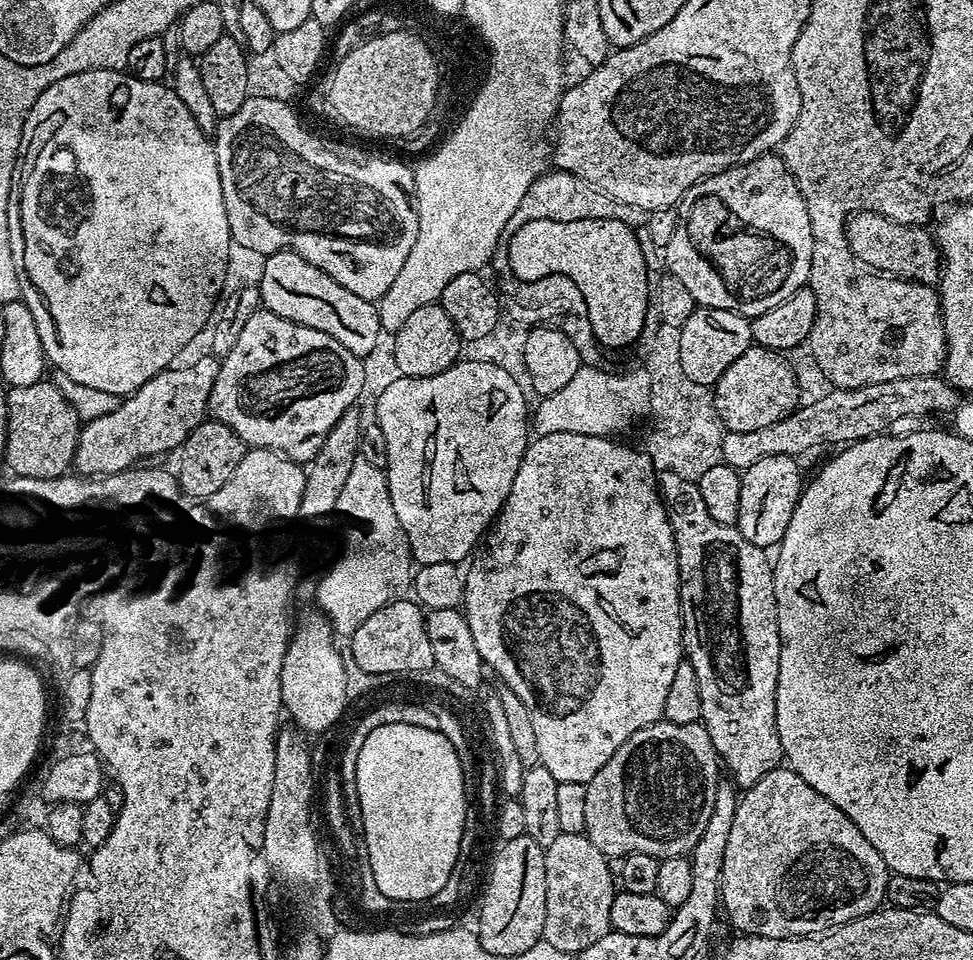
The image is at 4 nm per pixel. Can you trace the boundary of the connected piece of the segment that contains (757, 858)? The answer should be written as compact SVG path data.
M781 766L770 770L754 786L743 789L742 795L736 801L734 810L734 823L730 825L730 839L726 841L726 854L722 858L722 874L720 875L720 903L722 912L728 915L728 920L737 929L737 933L745 936L761 936L762 938L778 938L779 940L789 940L791 936L815 936L823 934L839 924L845 924L851 920L857 920L863 916L869 916L870 913L877 911L885 903L888 895L889 870L882 854L866 842L866 834L830 802L830 798L822 798L814 786L810 786L806 781L794 771L793 768Z

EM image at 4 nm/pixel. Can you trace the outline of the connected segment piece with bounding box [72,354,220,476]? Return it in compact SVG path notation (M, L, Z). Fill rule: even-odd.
M211 354L200 356L189 368L169 366L150 382L146 382L137 392L121 399L118 407L110 410L110 414L102 414L102 418L83 421L78 444L72 458L72 468L81 476L105 476L118 474L122 470L142 462L146 456L156 456L159 452L175 453L186 438L206 418L210 390L214 390L214 378L218 378L220 360Z

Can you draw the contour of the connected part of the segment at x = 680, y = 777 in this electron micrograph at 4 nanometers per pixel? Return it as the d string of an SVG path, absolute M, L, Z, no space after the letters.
M661 718L638 730L638 734L630 734L630 738L614 750L614 758L587 784L583 833L607 858L623 858L635 852L657 858L691 853L698 838L702 838L702 830L706 830L706 822L710 822L714 790L721 779L722 765L703 723L675 724Z

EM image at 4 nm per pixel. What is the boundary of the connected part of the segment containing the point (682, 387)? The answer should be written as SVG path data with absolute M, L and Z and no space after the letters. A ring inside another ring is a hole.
M659 323L656 328L644 365L651 386L649 411L656 418L656 428L646 451L657 471L678 474L698 482L710 466L720 462L720 440L724 427L717 412L715 393L709 385L693 382L687 377L682 367L680 328L664 323Z

